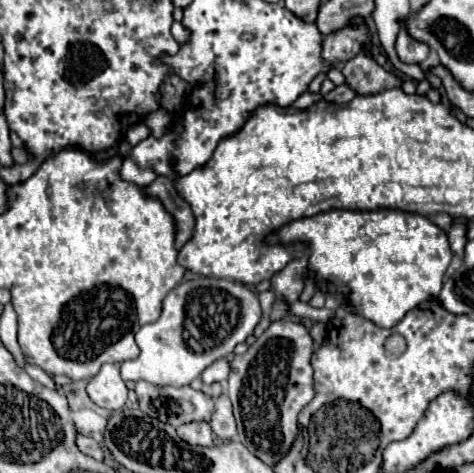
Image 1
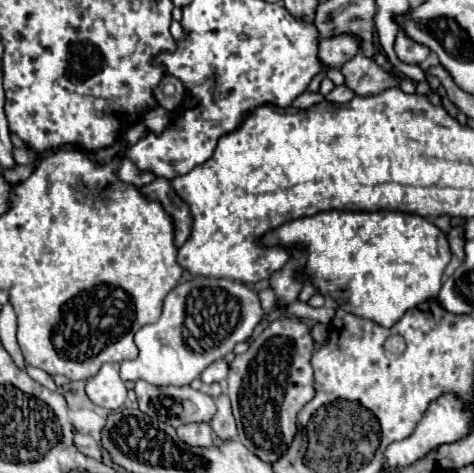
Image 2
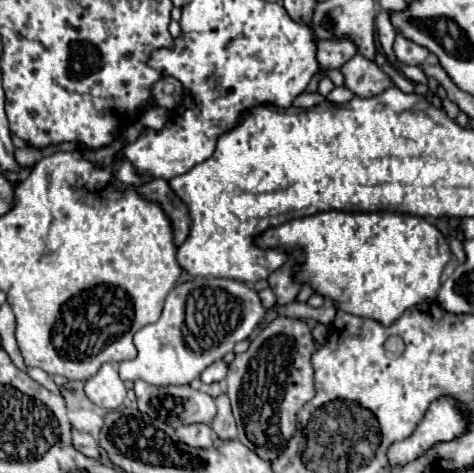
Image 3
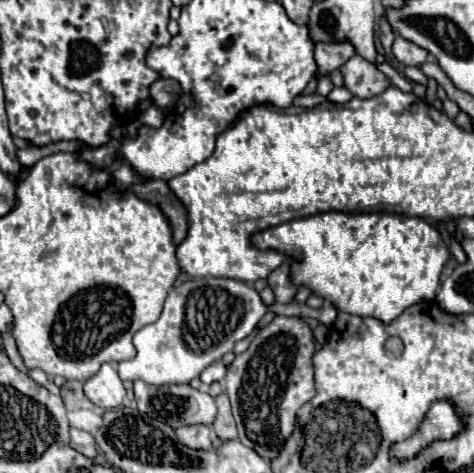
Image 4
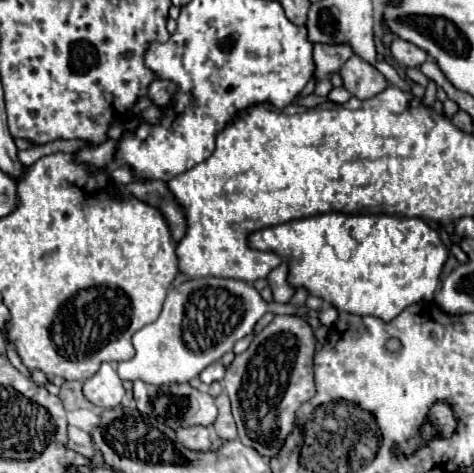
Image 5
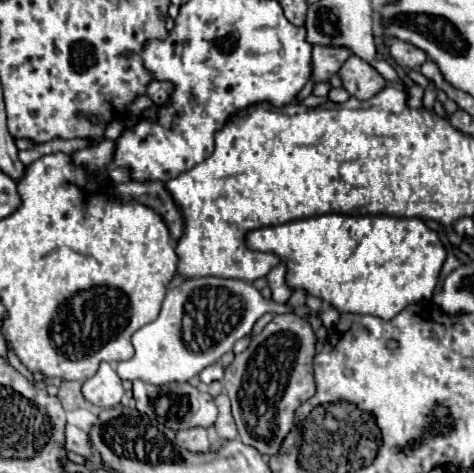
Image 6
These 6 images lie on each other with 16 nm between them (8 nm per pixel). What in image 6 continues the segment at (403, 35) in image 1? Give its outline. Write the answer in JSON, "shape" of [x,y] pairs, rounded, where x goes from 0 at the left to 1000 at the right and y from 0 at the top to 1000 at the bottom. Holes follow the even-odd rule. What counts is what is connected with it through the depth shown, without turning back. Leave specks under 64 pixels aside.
{"shape":[[[831,80],[827,89],[823,89],[823,114],[827,114],[827,123],[848,140],[848,144],[886,144],[895,131],[899,131],[899,110],[895,106],[886,106],[886,101],[878,101],[873,93],[861,93],[861,89],[852,89],[852,85],[840,85],[840,80]]]}

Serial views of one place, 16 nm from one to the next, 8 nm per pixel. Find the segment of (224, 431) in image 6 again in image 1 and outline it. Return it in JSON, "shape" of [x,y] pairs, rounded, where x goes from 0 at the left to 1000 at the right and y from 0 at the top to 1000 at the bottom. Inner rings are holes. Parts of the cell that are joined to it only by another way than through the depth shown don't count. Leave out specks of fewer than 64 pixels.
{"shape":[[[464,833],[451,846],[451,854],[456,854],[456,867],[443,888],[451,918],[468,930],[494,930],[498,926],[498,892],[494,892],[494,875],[489,875],[489,850],[481,846],[477,833]]]}

